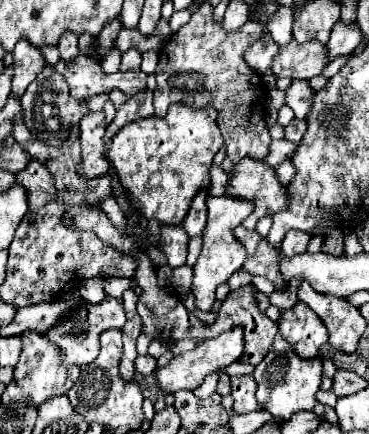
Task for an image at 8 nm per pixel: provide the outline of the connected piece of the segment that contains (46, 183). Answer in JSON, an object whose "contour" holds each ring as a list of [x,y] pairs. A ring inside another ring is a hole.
{"contour":[[[31,160],[29,166],[17,174],[17,182],[27,188],[29,194],[29,210],[43,208],[49,200],[55,198],[55,186],[51,184],[51,174],[47,172],[45,164]]]}

